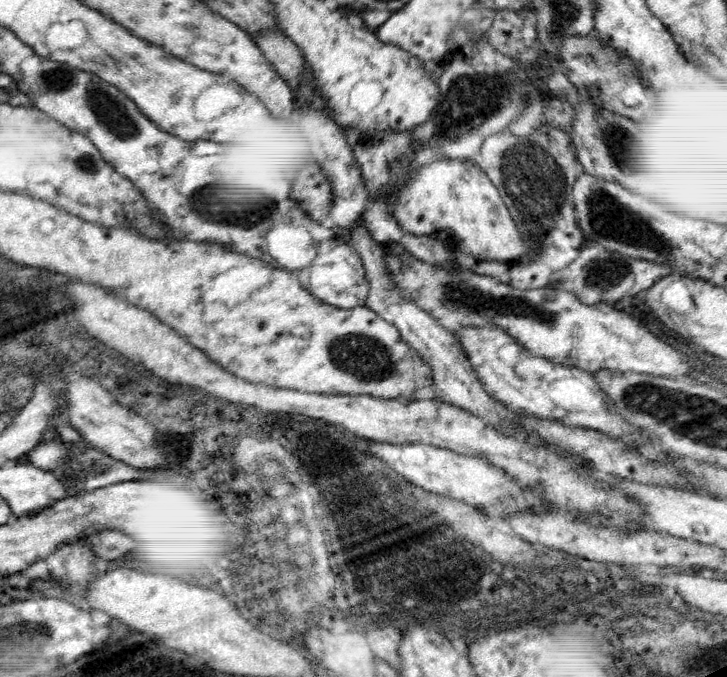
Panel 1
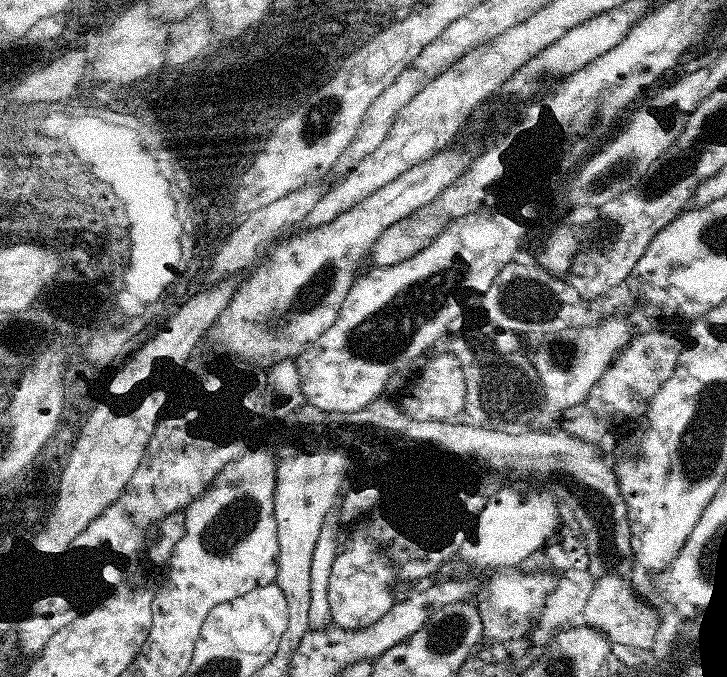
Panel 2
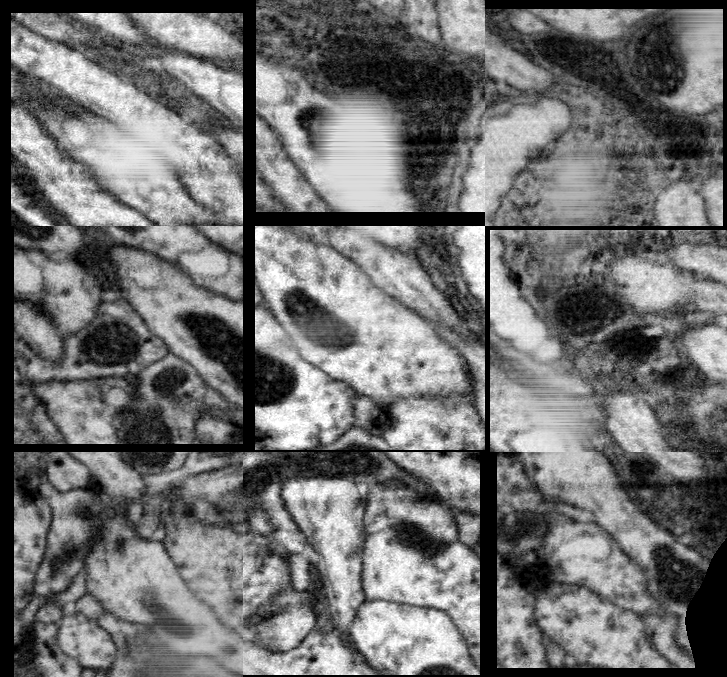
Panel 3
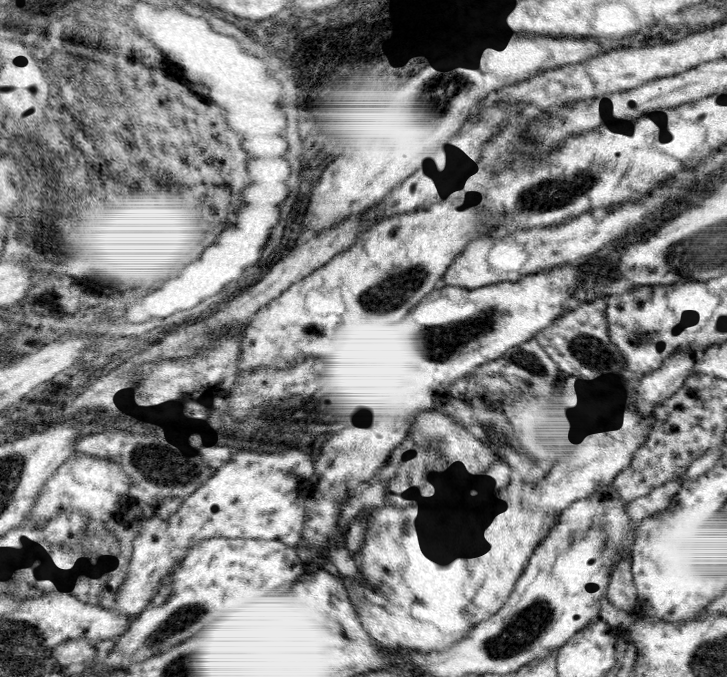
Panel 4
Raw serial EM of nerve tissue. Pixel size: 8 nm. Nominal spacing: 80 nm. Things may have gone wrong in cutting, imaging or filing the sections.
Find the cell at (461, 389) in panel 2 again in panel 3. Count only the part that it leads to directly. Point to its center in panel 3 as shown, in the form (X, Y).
(210, 431)

